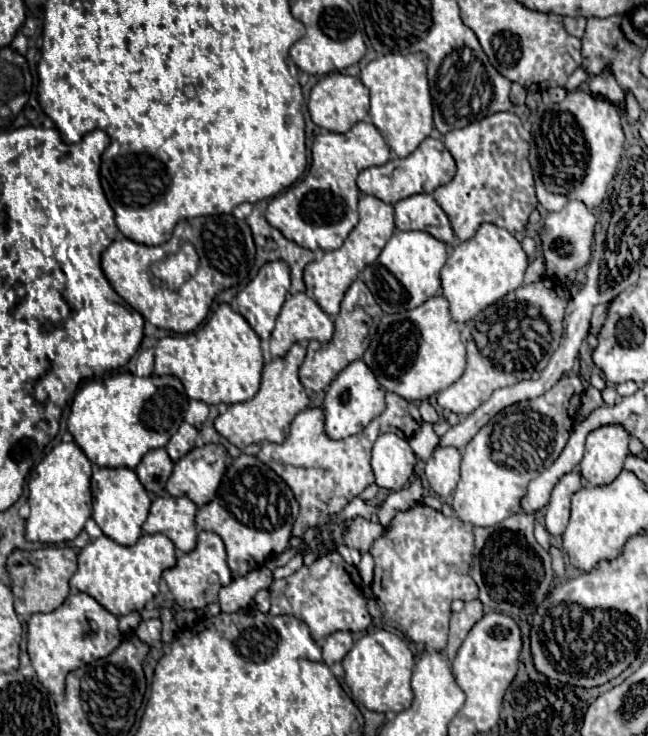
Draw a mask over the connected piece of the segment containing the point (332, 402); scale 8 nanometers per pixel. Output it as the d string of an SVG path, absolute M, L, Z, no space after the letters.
M363 360L351 362L327 388L323 398L325 412L325 434L333 440L353 436L361 432L375 416L385 410L385 390L375 380L373 372L365 366Z

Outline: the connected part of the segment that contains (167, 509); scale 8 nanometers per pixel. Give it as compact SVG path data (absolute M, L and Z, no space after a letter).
M159 496L151 504L143 530L147 534L161 532L175 544L175 548L179 548L181 552L191 552L197 542L195 512L197 506L185 496Z

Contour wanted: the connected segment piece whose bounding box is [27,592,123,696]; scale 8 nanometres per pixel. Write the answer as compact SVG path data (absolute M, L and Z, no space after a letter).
M77 592L69 594L65 602L47 614L33 614L27 622L27 654L31 666L37 672L39 682L55 696L61 696L65 690L65 676L79 666L91 664L99 658L109 656L123 636L117 628L117 616L107 612L95 598L89 594Z

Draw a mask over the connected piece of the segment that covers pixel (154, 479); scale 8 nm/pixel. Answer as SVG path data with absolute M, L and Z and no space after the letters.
M157 448L145 454L145 458L135 468L141 484L147 488L147 492L153 492L153 494L161 494L165 490L171 470L173 470L173 462L163 448Z

